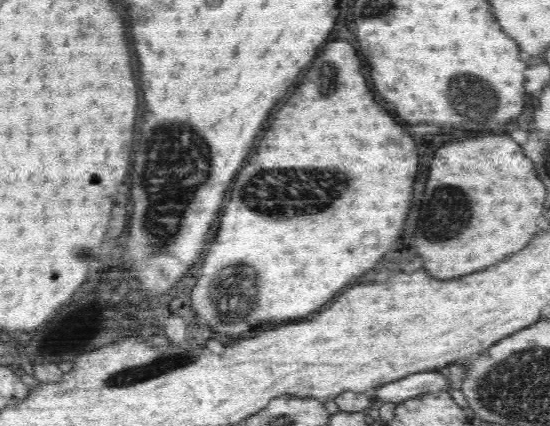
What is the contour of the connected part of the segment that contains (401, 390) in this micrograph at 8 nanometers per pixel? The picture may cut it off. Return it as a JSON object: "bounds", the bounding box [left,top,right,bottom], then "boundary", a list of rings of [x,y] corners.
{"bounds":[375,370,453,403],"boundary":[[[437,370],[418,372],[377,387],[375,394],[377,400],[382,403],[403,402],[429,392],[446,391],[449,394],[450,389],[453,388],[448,385],[448,380],[449,378],[444,377]]]}

